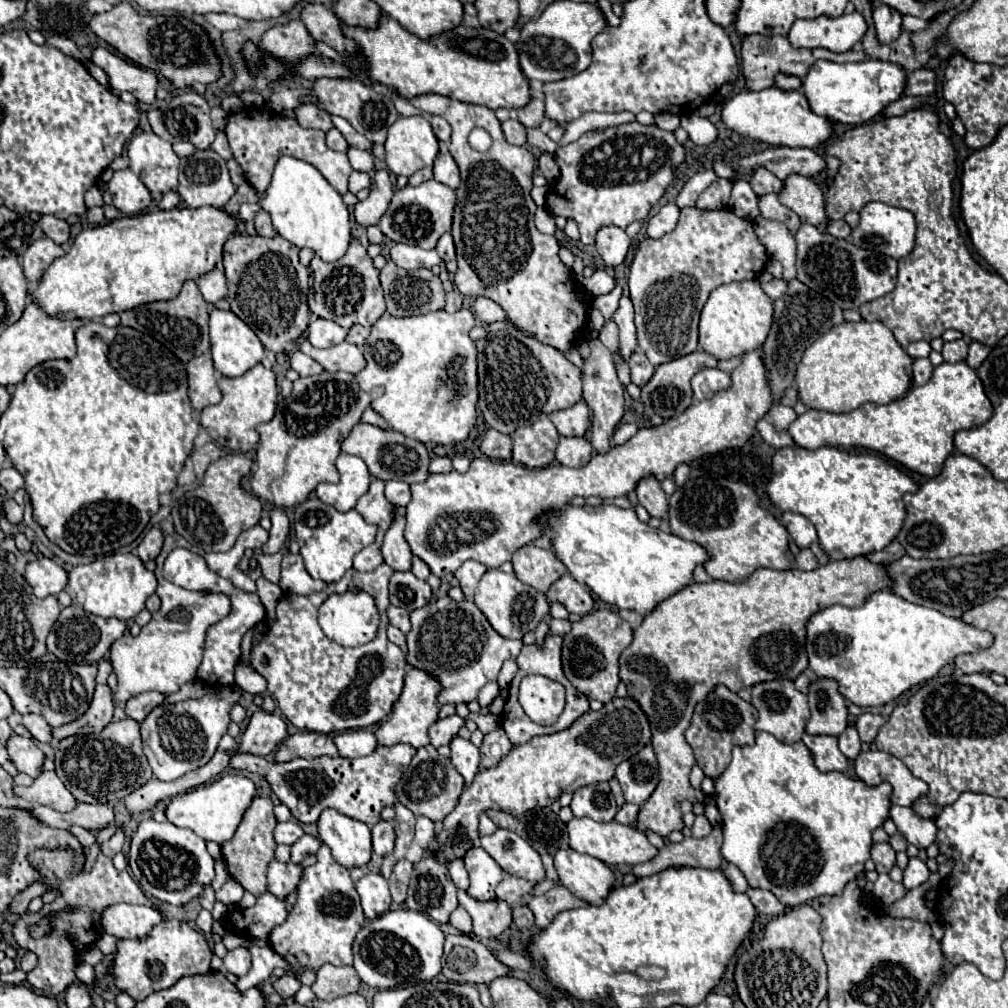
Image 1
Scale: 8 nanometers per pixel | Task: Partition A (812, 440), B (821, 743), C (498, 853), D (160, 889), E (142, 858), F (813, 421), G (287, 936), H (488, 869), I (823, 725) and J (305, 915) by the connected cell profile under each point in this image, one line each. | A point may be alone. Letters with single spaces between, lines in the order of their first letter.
A F
B
C
D E
G J
H
I

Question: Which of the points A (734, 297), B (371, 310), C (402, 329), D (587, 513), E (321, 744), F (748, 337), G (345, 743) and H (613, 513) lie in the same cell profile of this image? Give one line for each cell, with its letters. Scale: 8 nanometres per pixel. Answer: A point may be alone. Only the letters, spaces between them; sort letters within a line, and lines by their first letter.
A F
B
C
D H
E
G

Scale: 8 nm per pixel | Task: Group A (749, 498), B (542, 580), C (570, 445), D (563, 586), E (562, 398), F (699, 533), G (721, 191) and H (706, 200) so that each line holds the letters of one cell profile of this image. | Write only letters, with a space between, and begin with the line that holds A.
A F
B
C
D
E
G H

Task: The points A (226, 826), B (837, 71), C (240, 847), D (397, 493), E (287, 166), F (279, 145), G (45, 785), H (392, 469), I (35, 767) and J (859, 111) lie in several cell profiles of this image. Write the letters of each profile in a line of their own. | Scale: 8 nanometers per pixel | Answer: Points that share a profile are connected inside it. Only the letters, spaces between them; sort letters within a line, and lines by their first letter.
A
B J
C
D
E
F
G
H
I

